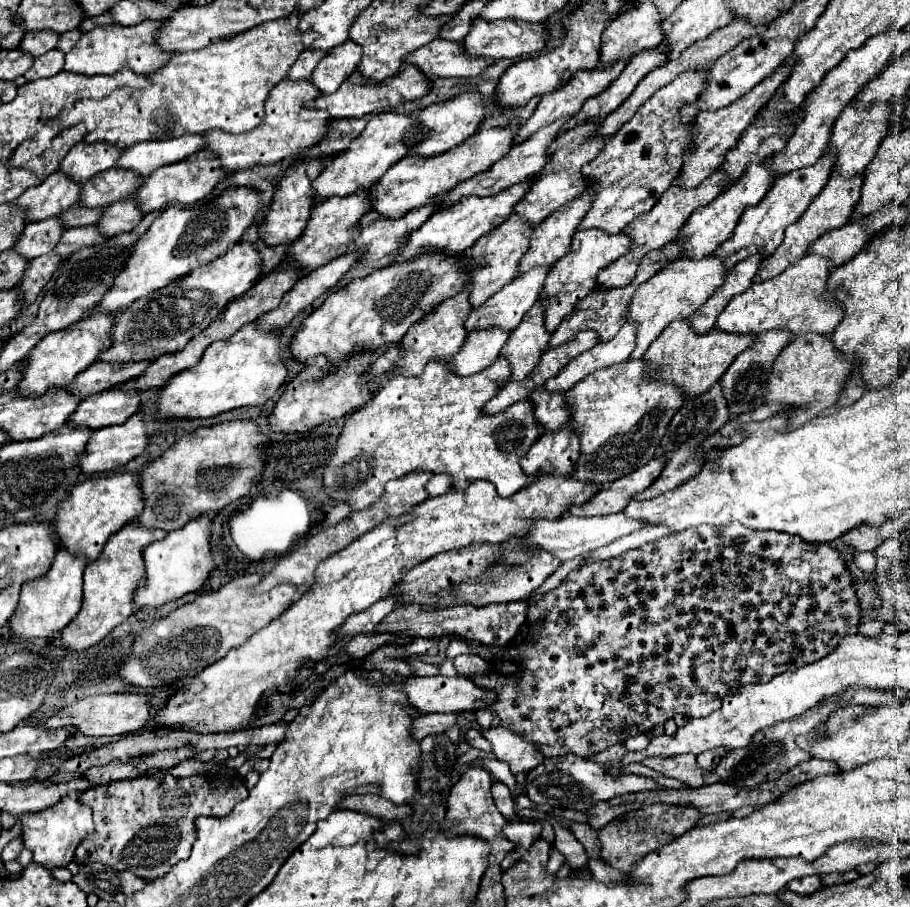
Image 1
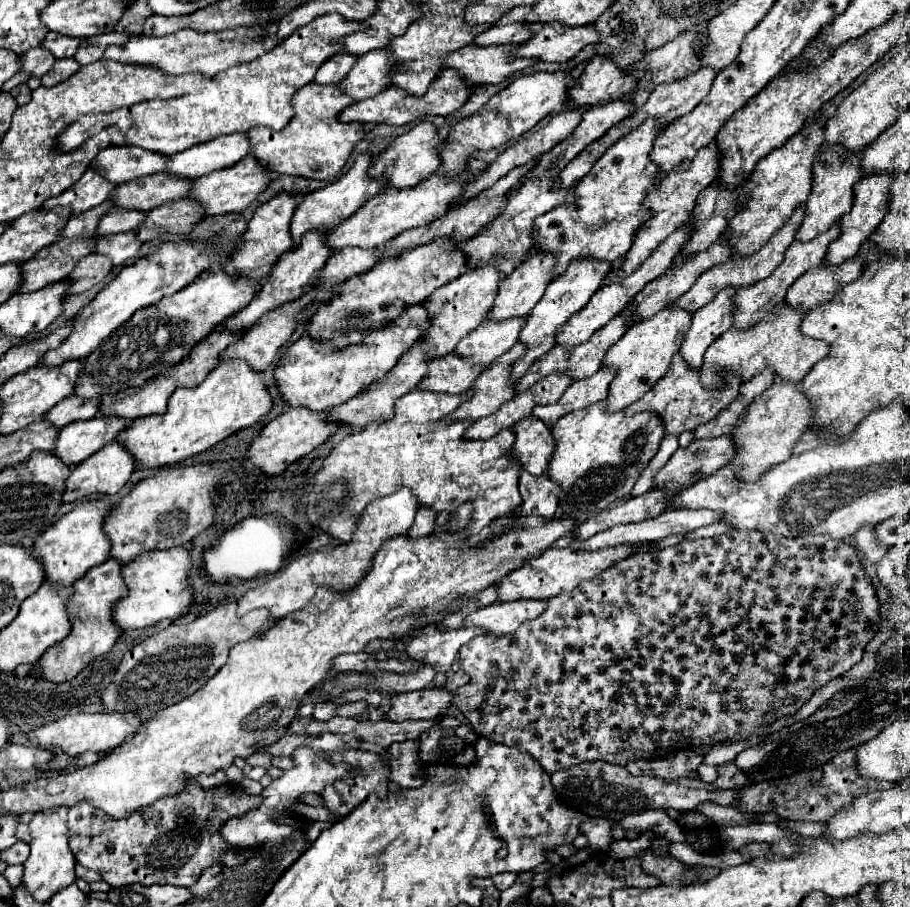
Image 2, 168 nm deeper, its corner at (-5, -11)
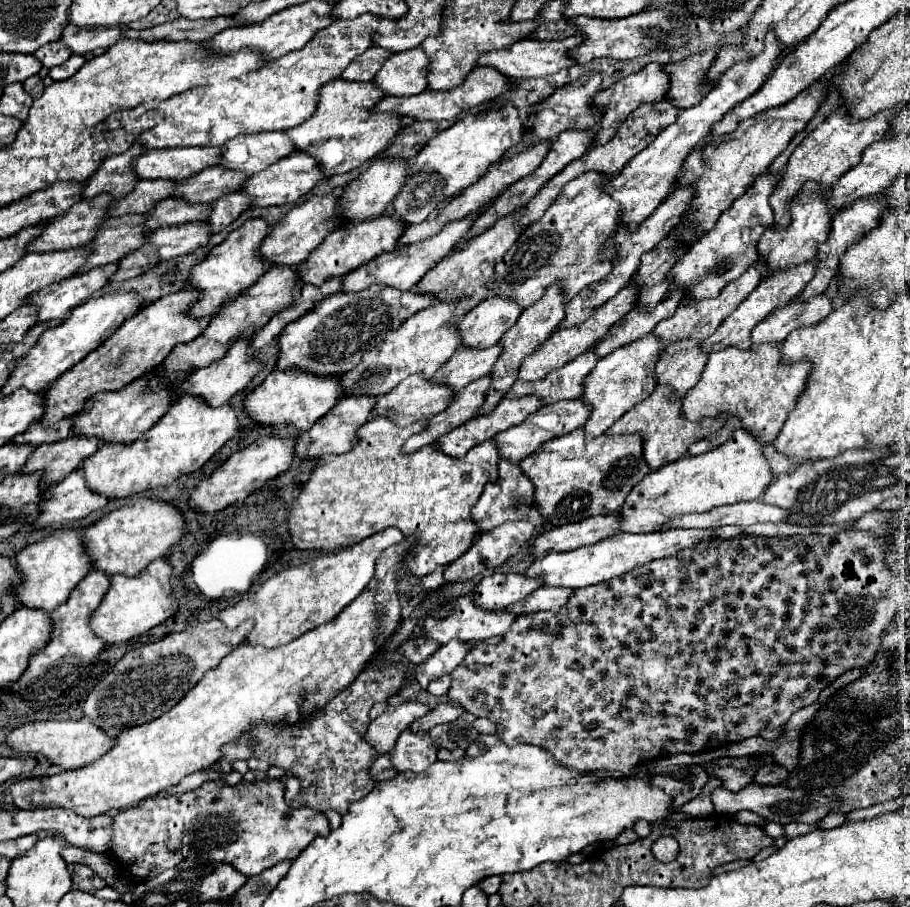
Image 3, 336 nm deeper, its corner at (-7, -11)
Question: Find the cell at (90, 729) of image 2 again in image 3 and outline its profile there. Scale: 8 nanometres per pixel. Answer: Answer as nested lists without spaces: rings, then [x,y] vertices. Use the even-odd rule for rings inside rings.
[[[45,720],[45,722],[31,722],[31,724],[23,724],[23,726],[15,728],[7,736],[5,744],[21,754],[29,754],[29,752],[43,754],[51,764],[61,766],[63,770],[77,770],[87,764],[93,764],[99,756],[103,756],[107,750],[111,750],[115,742],[109,734],[101,732],[89,720],[65,720],[65,722]]]

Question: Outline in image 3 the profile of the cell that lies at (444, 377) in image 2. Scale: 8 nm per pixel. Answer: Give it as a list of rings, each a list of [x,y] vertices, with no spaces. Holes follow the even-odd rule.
[[[413,374],[405,378],[397,388],[393,388],[387,396],[377,400],[377,404],[373,406],[373,418],[387,416],[397,426],[405,428],[445,410],[449,406],[449,400],[453,400],[453,396],[449,396],[441,388],[441,384],[421,380],[419,374]]]

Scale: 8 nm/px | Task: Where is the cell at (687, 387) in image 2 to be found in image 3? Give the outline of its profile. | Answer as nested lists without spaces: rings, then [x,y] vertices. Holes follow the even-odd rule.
[[[657,386],[655,392],[643,400],[641,404],[637,404],[633,410],[629,410],[625,416],[621,416],[621,420],[617,420],[609,430],[607,436],[615,436],[615,434],[641,434],[643,438],[643,454],[645,454],[645,462],[649,464],[649,468],[661,468],[669,462],[675,462],[679,458],[683,458],[689,450],[689,446],[693,442],[699,442],[703,438],[709,438],[711,434],[715,434],[723,424],[725,418],[717,418],[717,420],[701,420],[699,424],[689,422],[685,418],[681,418],[681,400],[671,402],[671,388],[667,386]]]

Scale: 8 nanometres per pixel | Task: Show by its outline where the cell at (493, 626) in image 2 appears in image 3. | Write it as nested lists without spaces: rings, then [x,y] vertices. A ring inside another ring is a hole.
[[[541,586],[537,592],[525,596],[517,604],[511,604],[509,610],[515,614],[529,614],[529,612],[551,610],[551,608],[559,610],[569,602],[571,596],[573,596],[573,588],[561,588],[561,586],[545,588],[545,586]]]

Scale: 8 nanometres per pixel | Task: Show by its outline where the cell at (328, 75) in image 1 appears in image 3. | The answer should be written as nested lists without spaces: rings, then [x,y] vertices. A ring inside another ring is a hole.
[[[421,48],[393,54],[375,76],[375,84],[385,92],[425,92],[427,90],[429,56]]]

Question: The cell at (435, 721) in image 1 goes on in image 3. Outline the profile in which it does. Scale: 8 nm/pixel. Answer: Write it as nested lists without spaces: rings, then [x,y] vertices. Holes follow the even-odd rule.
[[[385,754],[383,758],[379,756],[379,760],[373,762],[373,768],[371,768],[371,778],[375,782],[381,782],[381,780],[389,780],[397,774],[397,770],[391,766],[391,754]]]

